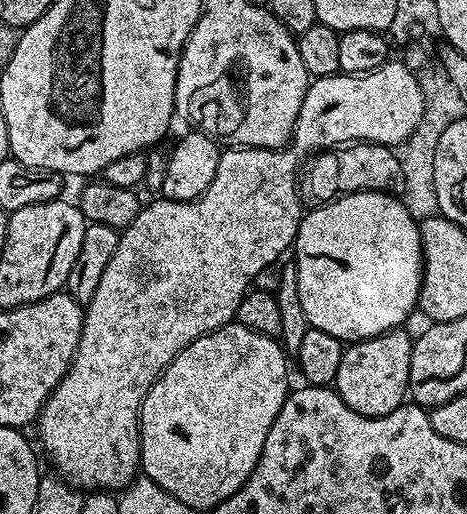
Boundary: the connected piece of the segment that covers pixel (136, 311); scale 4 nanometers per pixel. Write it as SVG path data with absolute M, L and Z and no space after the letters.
M388 61L368 75L340 73L320 79L312 78L311 84L307 86L305 101L301 101L301 113L297 113L295 134L292 135L287 146L278 149L274 147L231 147L224 150L217 161L217 177L213 177L213 185L209 185L209 189L205 189L201 198L193 201L156 198L156 203L151 203L148 207L147 204L140 206L135 220L129 226L122 228L117 253L113 253L113 257L109 257L109 265L105 265L105 273L101 273L97 293L93 293L93 297L85 304L81 341L77 345L77 353L73 357L71 367L45 401L37 420L39 439L43 442L43 447L47 450L52 465L56 467L52 468L71 486L78 487L87 493L96 491L115 493L136 478L141 467L139 462L139 414L149 389L157 382L160 373L171 364L173 357L177 357L177 353L181 353L181 349L185 349L193 341L197 341L197 337L208 335L211 331L216 331L218 327L224 327L225 324L232 322L237 313L237 305L241 305L241 301L246 297L257 273L266 266L278 264L281 259L279 255L285 254L286 251L288 254L292 250L295 235L299 232L299 221L305 214L305 207L301 202L301 168L304 166L305 160L320 151L352 143L379 143L383 147L395 149L398 145L405 143L417 129L419 123L423 122L424 84L418 83L413 73L415 71L406 62L403 63Z

